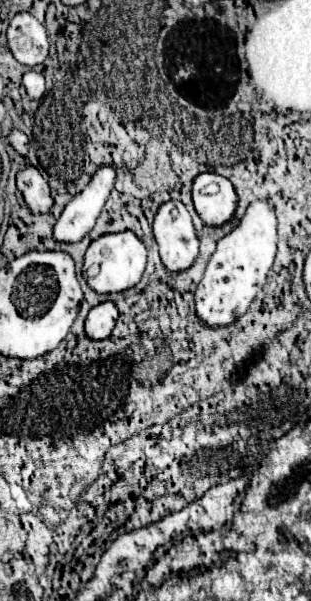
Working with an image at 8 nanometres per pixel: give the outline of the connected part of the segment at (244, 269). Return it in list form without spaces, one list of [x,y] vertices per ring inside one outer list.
[[[269,199],[253,201],[239,225],[219,239],[215,253],[211,255],[205,277],[201,279],[195,293],[195,309],[197,317],[209,327],[229,325],[239,319],[251,305],[253,297],[265,285],[267,271],[275,259],[277,245],[277,215],[275,207]]]

